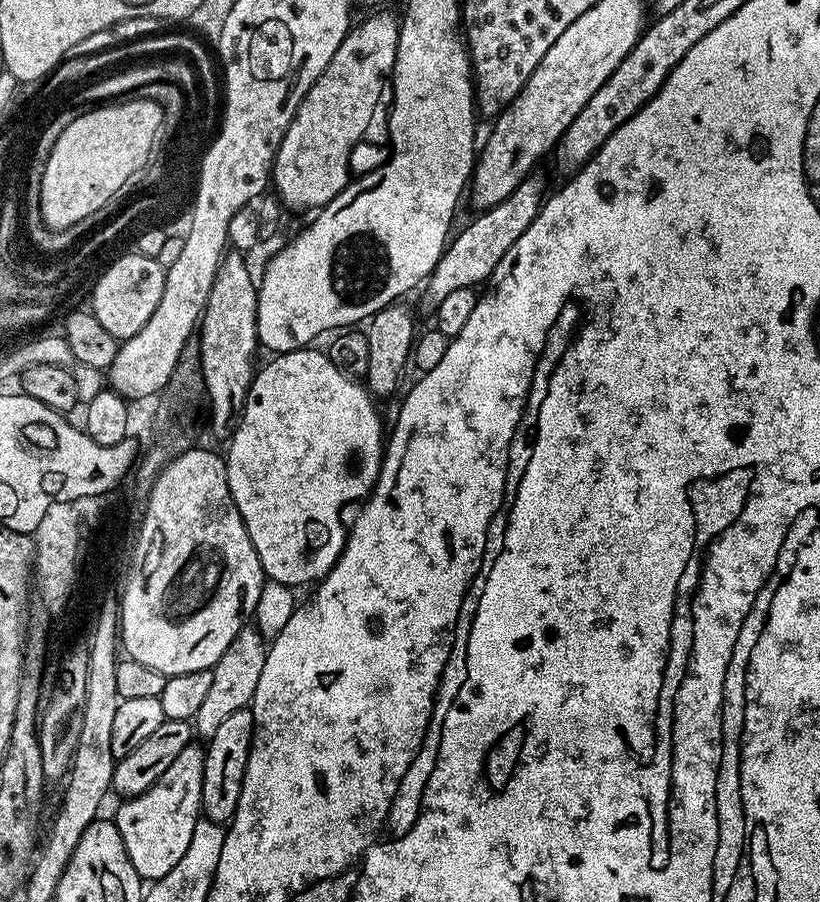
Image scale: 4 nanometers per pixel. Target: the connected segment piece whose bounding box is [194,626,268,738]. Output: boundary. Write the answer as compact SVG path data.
M246 626L238 630L234 642L226 646L222 658L218 658L218 662L211 669L210 691L206 693L206 698L194 718L194 732L197 737L212 737L214 730L218 730L218 726L222 726L224 719L230 718L234 710L242 710L251 705L254 690L258 690L258 678L262 674L262 666L266 666L267 653L268 644L264 635L255 626Z

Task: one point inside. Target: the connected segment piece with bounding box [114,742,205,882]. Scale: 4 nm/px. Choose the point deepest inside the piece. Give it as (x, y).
(156, 826)

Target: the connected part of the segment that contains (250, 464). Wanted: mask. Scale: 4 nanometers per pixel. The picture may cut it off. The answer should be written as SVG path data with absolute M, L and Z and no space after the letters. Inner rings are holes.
M300 346L297 349L297 352L284 352L281 356L274 357L261 372L259 369L253 375L248 396L244 399L244 410L238 417L236 431L233 432L232 439L227 445L229 448L228 452L226 451L226 463L230 494L238 506L238 514L242 514L242 522L250 534L250 542L254 542L254 550L262 562L265 577L289 586L297 586L296 584L312 586L324 579L324 575L336 565L344 549L346 520L340 517L340 511L351 500L363 501L376 485L376 480L380 476L380 463L384 460L386 428L380 425L380 412L376 409L377 401L359 379L340 372L338 366L334 366L327 351L320 349L319 352L316 346Z

